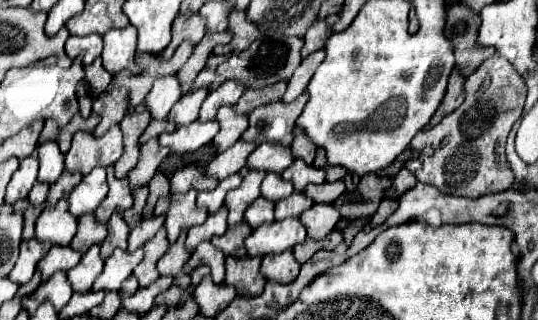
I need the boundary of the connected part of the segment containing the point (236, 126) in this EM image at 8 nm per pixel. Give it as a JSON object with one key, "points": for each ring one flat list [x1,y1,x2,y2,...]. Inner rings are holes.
{"points":[[221,107,217,111,215,119,219,123,219,133,211,141,211,147,213,147,215,155,217,155,217,153,229,149,241,137,241,133,247,129,247,117,237,115,233,107]]}

